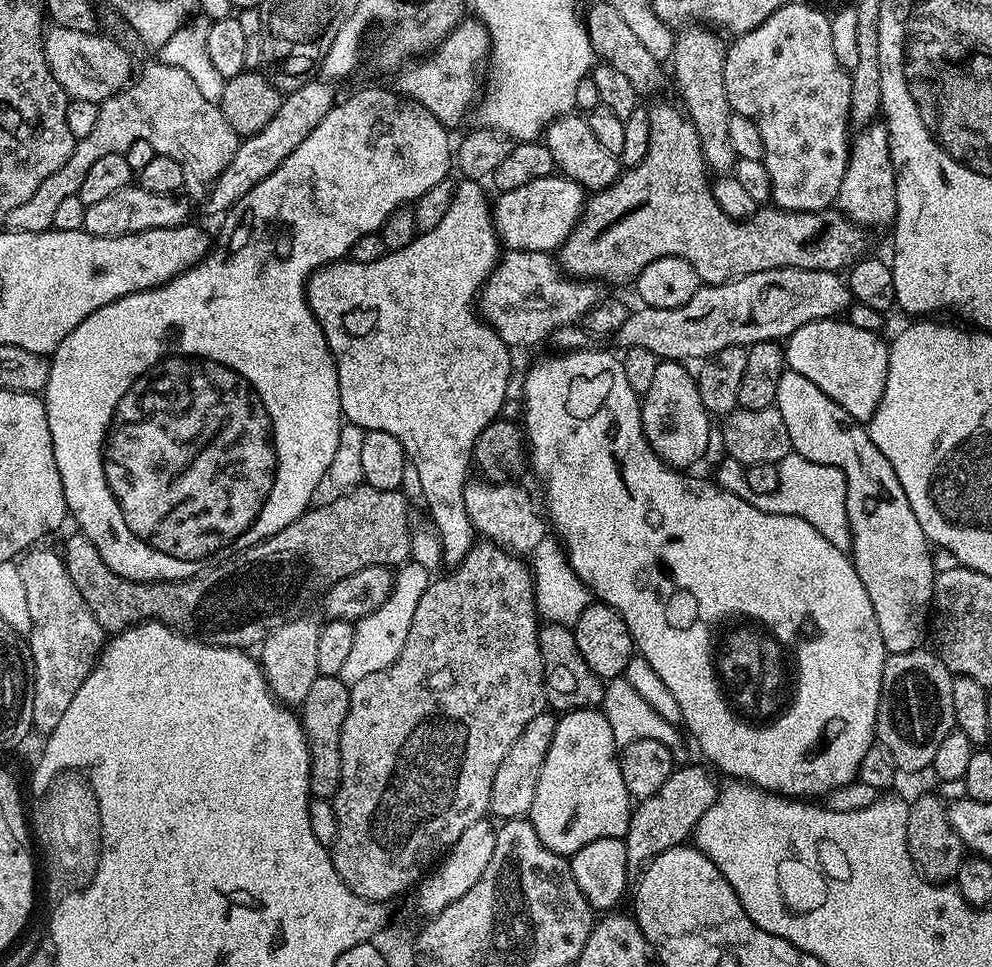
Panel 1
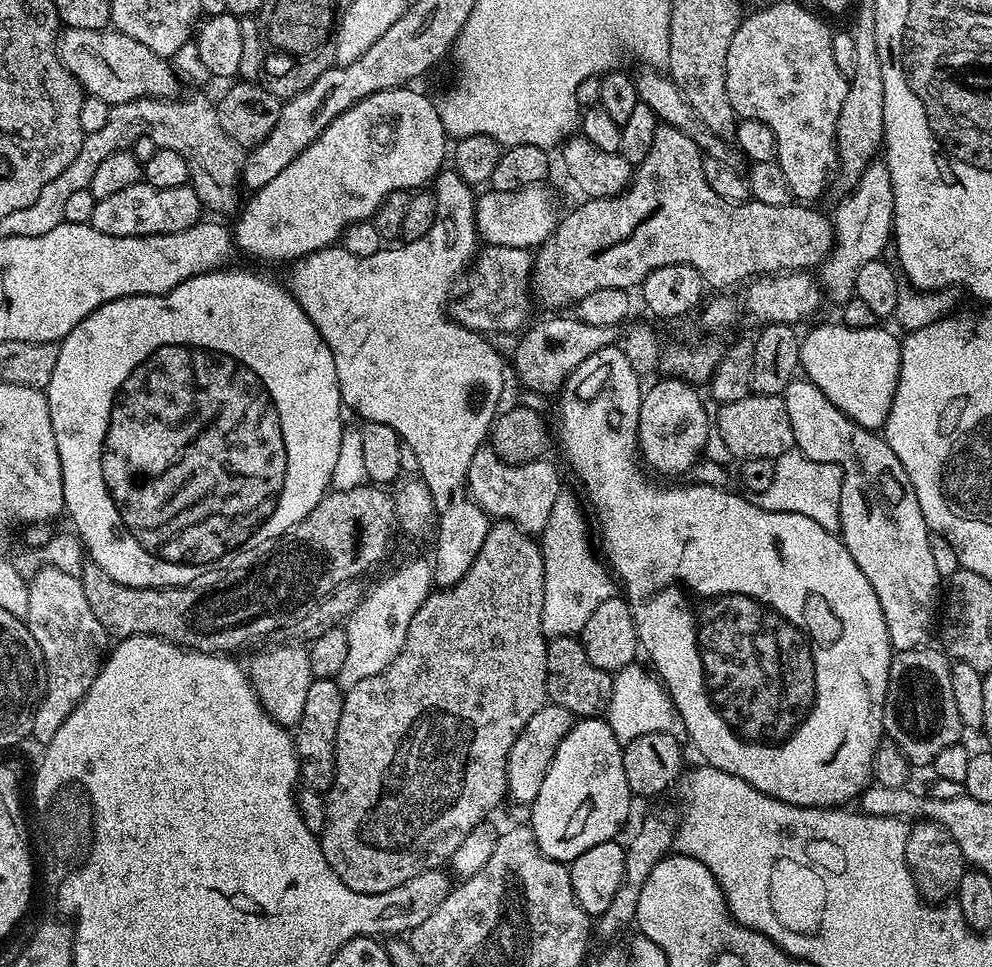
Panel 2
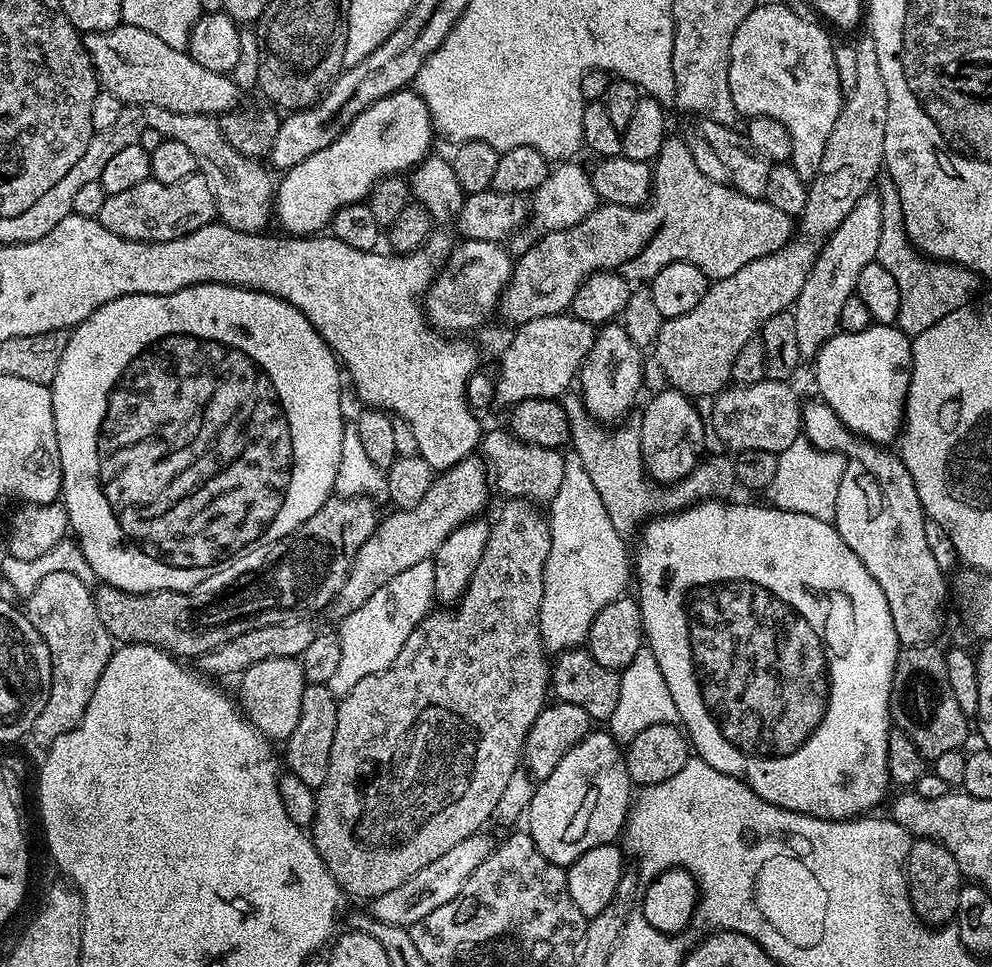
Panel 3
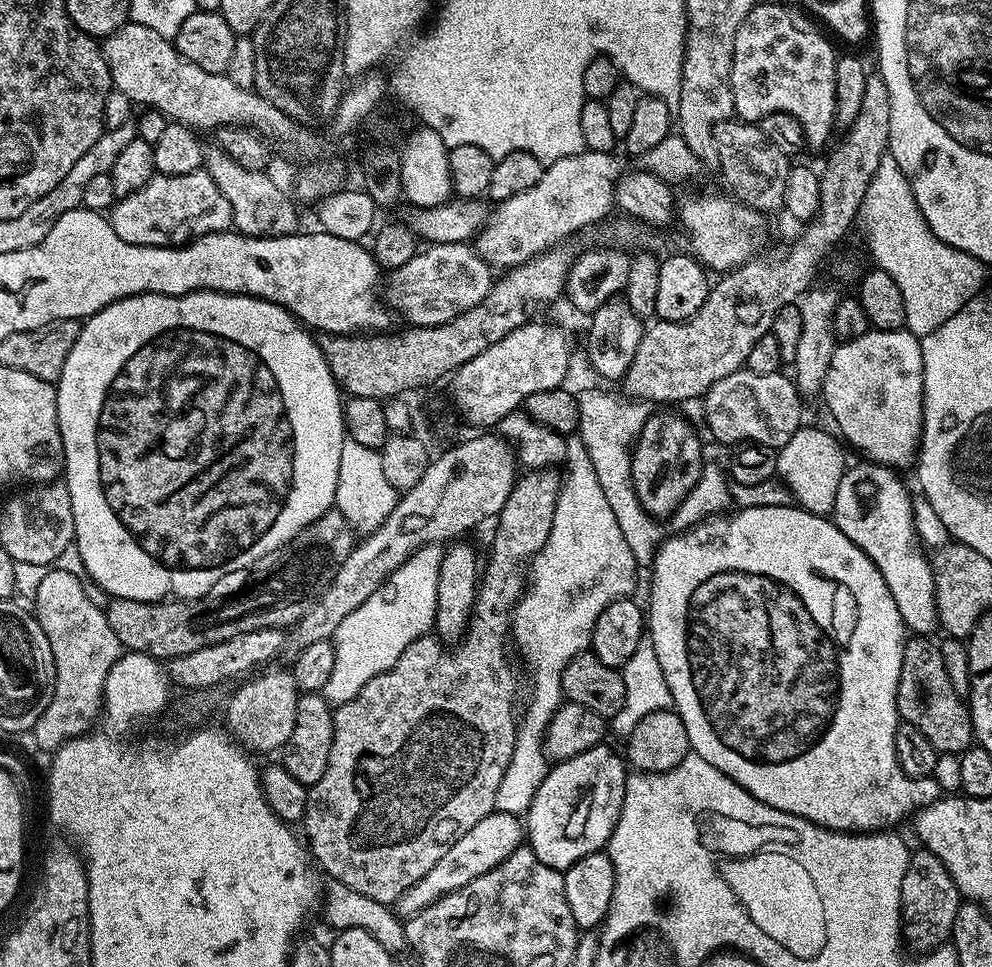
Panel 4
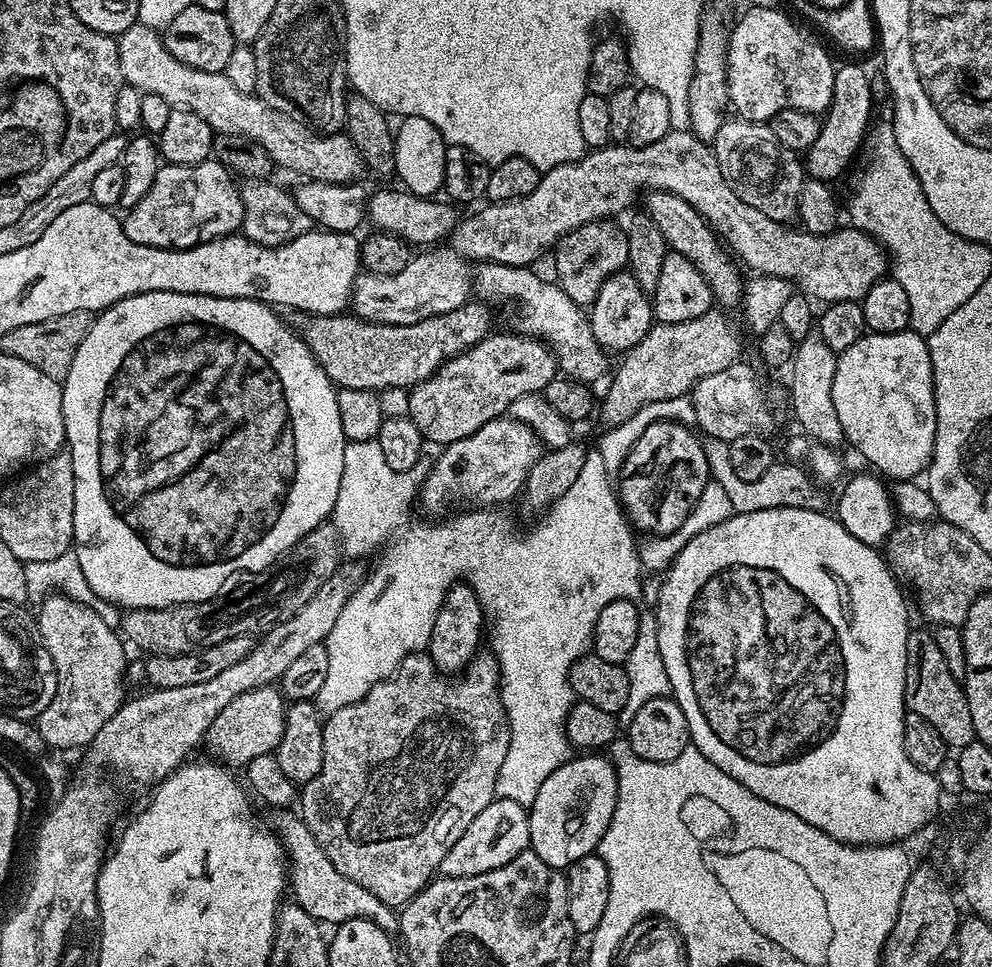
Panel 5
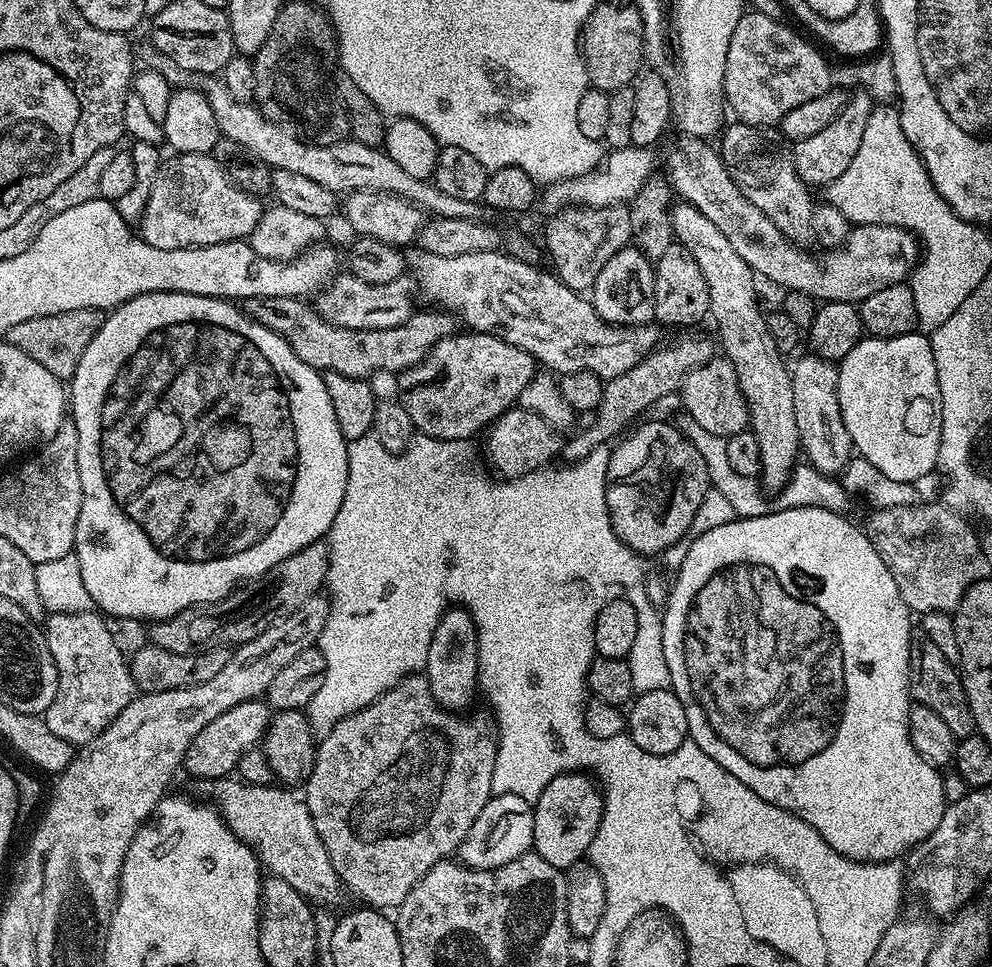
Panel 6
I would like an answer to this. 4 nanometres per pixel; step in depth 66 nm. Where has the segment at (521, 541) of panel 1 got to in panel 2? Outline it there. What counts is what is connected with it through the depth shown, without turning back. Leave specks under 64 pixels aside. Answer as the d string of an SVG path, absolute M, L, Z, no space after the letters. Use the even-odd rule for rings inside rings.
M490 446L479 448L474 458L470 458L466 492L472 503L477 504L493 521L509 520L523 532L543 533L550 510L554 510L554 502L561 491L560 476L548 458L531 460L528 464L507 464L496 457L496 451Z

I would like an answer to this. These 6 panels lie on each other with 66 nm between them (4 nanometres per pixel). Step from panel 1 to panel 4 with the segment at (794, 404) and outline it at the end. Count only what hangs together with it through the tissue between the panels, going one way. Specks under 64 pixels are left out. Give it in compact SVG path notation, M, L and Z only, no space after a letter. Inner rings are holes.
M863 462L845 471L840 477L840 485L836 491L836 501L832 504L830 519L833 524L858 546L878 566L878 574L886 578L886 586L890 586L890 594L894 594L894 603L898 606L898 614L902 614L905 629L912 634L932 634L937 631L940 619L936 605L936 583L929 557L924 557L920 544L916 541L916 520L912 517L912 496L906 485L900 481L899 471L887 468L885 464Z

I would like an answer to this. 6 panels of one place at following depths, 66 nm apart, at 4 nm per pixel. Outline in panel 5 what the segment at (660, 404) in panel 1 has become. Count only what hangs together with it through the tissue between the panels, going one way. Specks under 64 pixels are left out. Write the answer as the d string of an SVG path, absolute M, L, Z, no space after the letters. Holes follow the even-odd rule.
M674 421L647 426L630 450L618 476L618 499L633 529L650 536L668 536L682 526L694 502L710 482L701 437L691 427Z

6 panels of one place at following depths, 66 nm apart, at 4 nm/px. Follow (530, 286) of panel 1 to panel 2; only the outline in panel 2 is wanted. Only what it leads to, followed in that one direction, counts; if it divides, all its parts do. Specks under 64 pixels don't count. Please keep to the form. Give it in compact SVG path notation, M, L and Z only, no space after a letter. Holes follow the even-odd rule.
M493 244L481 247L467 269L466 279L463 281L464 296L457 295L451 301L452 319L458 321L462 327L481 334L519 333L529 323L528 311L534 305L530 295L533 259L533 253L526 248Z

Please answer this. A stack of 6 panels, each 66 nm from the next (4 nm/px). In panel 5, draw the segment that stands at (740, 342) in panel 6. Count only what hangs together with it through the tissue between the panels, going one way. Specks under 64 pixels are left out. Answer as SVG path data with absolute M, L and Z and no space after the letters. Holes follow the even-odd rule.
M652 190L647 196L646 215L654 222L654 226L658 226L658 230L662 230L662 238L670 245L671 251L682 254L687 260L694 262L702 278L706 278L717 305L739 305L742 300L741 269L734 263L733 257L726 251L725 245L718 239L708 221L698 214L698 210L694 210L694 206L690 206L690 202L678 198L678 194Z

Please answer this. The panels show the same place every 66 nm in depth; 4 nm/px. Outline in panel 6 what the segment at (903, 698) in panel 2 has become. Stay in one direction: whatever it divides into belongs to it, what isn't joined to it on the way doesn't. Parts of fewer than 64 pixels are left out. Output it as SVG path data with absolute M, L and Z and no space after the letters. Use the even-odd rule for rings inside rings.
M922 626L912 629L910 638L910 666L908 667L908 695L913 701L922 706L930 706L934 714L950 726L957 741L965 740L976 732L974 714L970 710L970 702L966 698L964 681L957 665L946 662L946 657L934 646L931 638L926 638L926 630Z

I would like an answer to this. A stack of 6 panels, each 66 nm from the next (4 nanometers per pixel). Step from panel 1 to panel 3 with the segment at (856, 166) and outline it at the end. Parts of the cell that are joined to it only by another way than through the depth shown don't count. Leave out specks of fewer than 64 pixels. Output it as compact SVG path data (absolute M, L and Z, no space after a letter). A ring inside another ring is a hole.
M871 191L858 198L858 206L854 206L842 224L829 235L806 278L806 286L802 286L791 309L801 357L815 358L820 347L836 335L842 318L842 306L846 298L856 291L858 273L876 259L881 235L882 202L879 195Z

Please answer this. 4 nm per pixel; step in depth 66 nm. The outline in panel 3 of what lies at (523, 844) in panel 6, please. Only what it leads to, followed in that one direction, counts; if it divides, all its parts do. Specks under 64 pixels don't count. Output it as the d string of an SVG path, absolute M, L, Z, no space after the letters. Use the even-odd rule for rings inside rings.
M481 830L470 838L462 838L458 846L453 846L446 850L446 854L442 854L442 858L430 862L426 870L418 870L418 874L398 886L398 890L390 890L390 894L377 896L370 904L371 915L390 926L411 929L413 924L422 922L426 914L434 914L438 906L446 906L446 902L450 902L450 898L454 898L458 890L462 890L466 878L470 878L470 874L474 874L474 870L478 870L478 866L482 866L482 862L486 862L486 858L492 853L494 840L486 833L487 831Z

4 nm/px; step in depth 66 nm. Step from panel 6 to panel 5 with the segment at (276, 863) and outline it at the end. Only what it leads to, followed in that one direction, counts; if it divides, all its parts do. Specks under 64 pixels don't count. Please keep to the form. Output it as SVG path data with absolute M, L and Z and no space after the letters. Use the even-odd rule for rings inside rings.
M284 810L279 816L280 821L274 824L274 828L286 857L286 880L290 885L291 895L292 892L296 895L293 896L295 903L300 904L302 910L306 910L306 913L324 926L335 926L354 918L366 918L376 923L384 932L399 933L400 918L397 909L379 900L375 894L370 894L370 890L362 890L358 882L350 882L346 874L341 874L334 862L326 858L326 850L318 846L318 838L310 834L310 826L306 826L306 822L295 811Z

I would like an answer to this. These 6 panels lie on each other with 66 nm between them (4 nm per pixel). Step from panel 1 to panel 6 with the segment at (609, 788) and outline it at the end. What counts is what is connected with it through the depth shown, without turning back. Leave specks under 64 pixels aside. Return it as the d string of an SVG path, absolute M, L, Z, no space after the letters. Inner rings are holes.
M567 772L550 782L546 790L534 801L534 838L532 848L546 858L550 866L569 868L574 862L585 859L594 834L604 813L604 793L593 777L582 772Z

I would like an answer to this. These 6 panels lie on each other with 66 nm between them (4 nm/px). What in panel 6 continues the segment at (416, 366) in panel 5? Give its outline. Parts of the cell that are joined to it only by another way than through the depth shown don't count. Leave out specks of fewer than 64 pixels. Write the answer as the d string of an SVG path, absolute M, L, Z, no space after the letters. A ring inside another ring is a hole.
M299 296L282 298L250 298L243 301L242 310L252 320L258 321L266 330L274 330L306 362L306 366L317 372L337 372L359 380L369 378L378 371L399 374L405 368L412 368L423 360L427 352L442 338L457 331L458 320L451 312L431 310L413 311L412 316L402 326L390 326L390 330L362 330L334 326L320 317L319 312L307 299Z

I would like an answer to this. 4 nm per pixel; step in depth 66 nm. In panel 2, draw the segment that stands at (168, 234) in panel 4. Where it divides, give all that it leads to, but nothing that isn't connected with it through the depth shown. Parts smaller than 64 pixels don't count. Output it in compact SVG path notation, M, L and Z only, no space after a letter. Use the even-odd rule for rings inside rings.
M141 182L134 186L126 186L126 190L117 190L115 194L110 194L110 198L97 200L90 223L94 230L111 236L178 234L201 223L203 216L200 215L205 215L205 212L204 203L192 189L191 183L162 190Z

